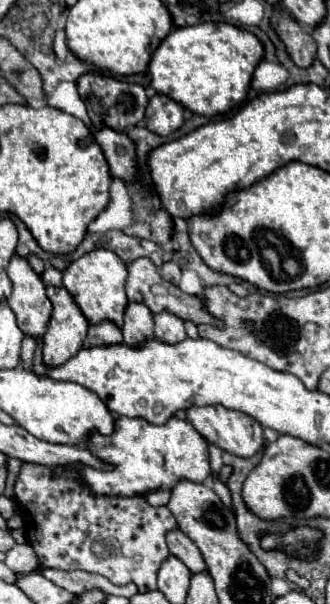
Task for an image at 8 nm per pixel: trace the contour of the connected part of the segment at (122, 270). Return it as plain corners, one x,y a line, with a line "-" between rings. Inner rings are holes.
94,249
82,255
80,259
72,261
64,269
64,287
72,293
74,301
78,303
78,307
82,309
82,313
90,323
108,319
116,321
116,325
122,325
122,315
128,305
124,283
126,283
126,265
110,249

